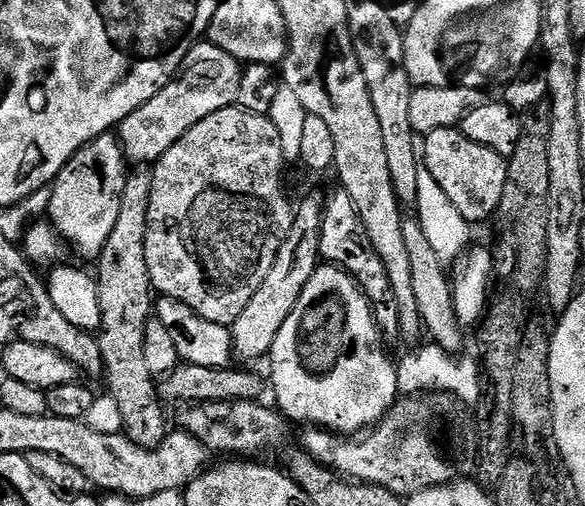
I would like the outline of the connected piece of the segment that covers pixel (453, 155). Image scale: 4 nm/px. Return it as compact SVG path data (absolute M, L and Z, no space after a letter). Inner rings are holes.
M458 127L438 128L433 130L433 134L423 137L424 152L421 155L421 162L428 168L437 186L445 190L445 195L449 197L449 202L457 206L461 218L465 218L468 224L478 226L482 220L487 220L496 215L499 211L501 194L505 194L505 182L507 178L508 161L501 154L489 150L489 146L481 146L477 142L470 140Z

